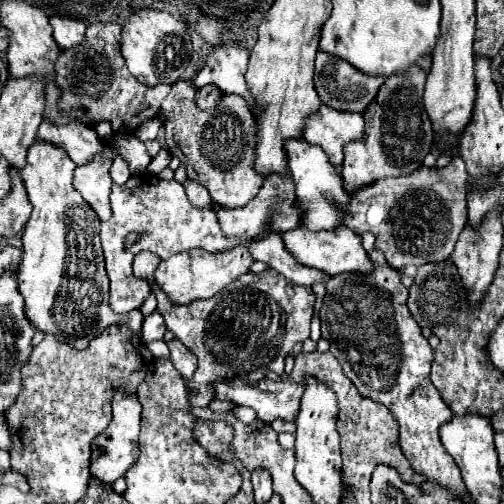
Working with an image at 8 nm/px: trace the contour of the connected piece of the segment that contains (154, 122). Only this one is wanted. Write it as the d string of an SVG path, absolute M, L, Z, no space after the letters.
M157 118L149 119L136 129L135 137L138 137L142 142L154 140L157 138L161 126L162 123Z

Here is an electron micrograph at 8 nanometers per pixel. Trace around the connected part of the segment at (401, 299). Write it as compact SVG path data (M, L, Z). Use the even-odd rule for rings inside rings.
M382 251L370 253L374 261L372 275L334 275L326 285L322 315L322 337L330 343L330 353L340 361L348 379L362 395L370 395L384 403L400 423L400 447L412 469L446 489L452 497L468 495L454 459L444 451L438 429L454 417L442 395L430 381L430 365L434 351L422 335L420 325L410 315L406 305L408 289L400 281L400 273L392 269ZM388 347L394 347L386 351ZM394 355L398 357L394 381Z

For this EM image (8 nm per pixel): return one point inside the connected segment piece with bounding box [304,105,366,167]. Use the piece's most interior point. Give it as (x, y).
(331, 130)

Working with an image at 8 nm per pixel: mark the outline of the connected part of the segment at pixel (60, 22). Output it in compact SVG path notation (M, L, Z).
M52 17L50 23L54 29L52 35L62 49L70 49L86 41L86 25L82 21L74 21L68 17Z

